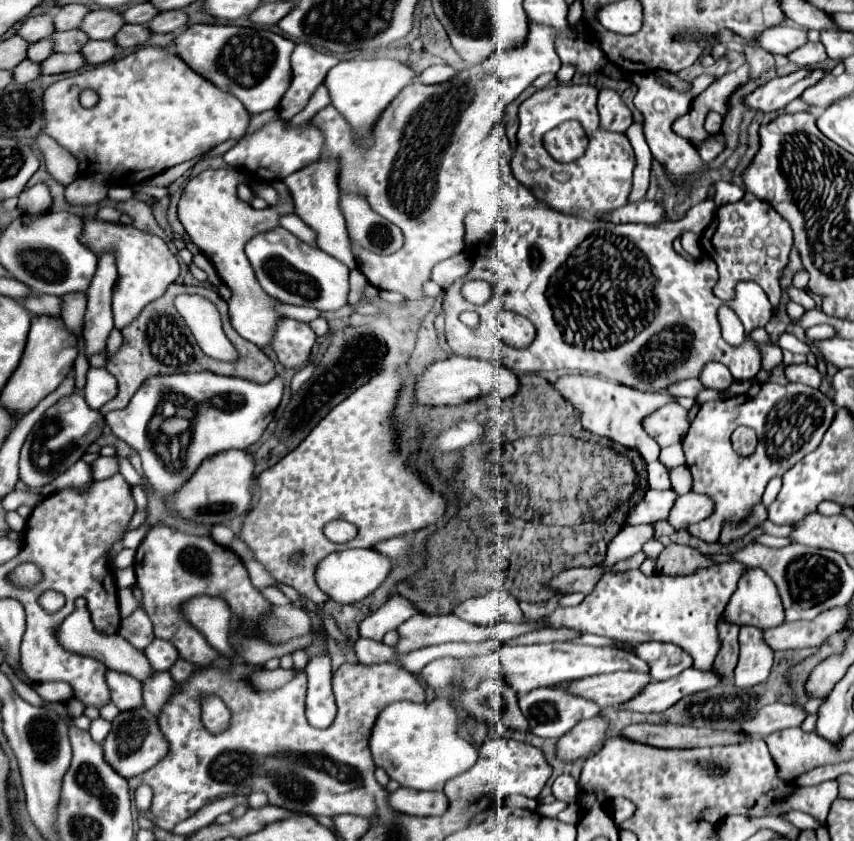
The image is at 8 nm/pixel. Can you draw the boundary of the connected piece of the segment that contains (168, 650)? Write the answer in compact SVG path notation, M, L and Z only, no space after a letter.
M154 638L152 644L148 644L142 652L154 670L168 670L178 660L176 648L168 640L160 638Z

